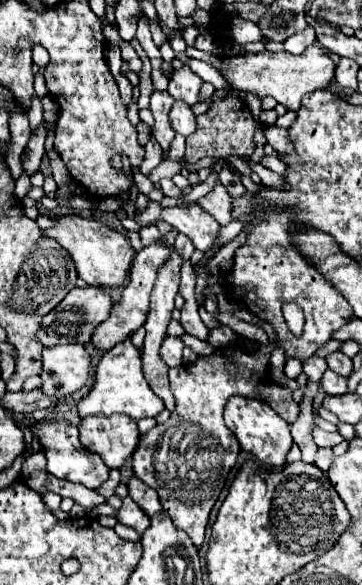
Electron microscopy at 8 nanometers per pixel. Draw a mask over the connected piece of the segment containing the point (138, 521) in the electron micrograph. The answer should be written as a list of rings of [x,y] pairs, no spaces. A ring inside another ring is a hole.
[[[127,496],[123,498],[123,506],[117,510],[117,520],[133,530],[137,530],[139,534],[145,532],[145,528],[149,526],[149,516]]]

